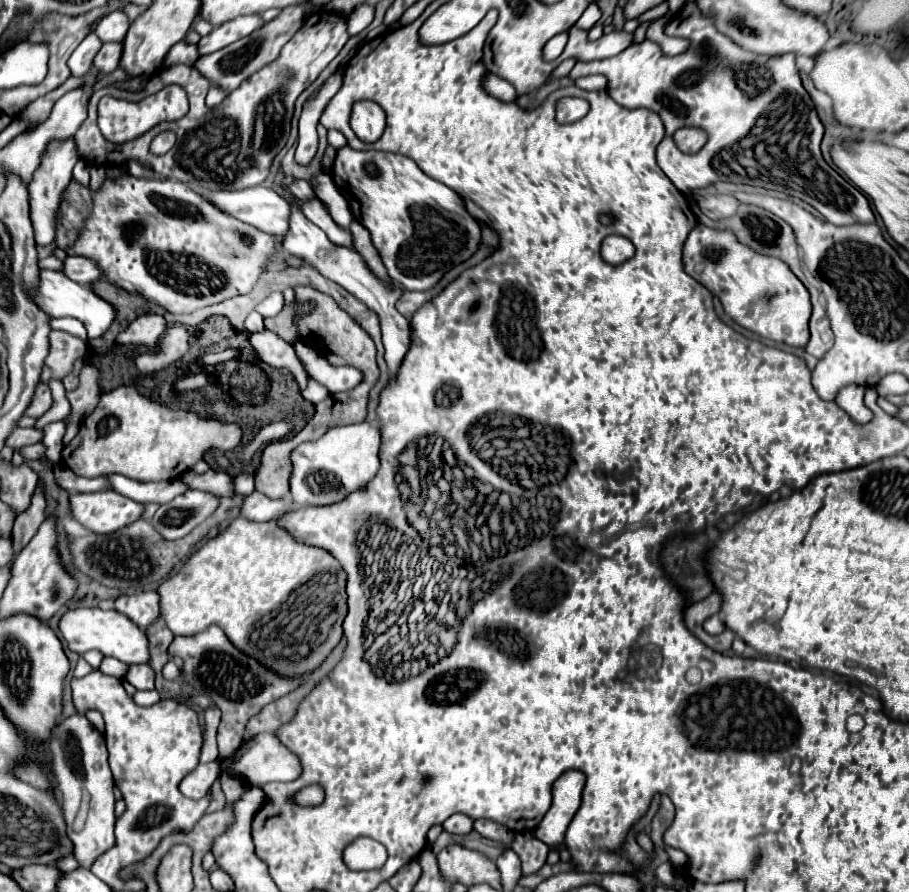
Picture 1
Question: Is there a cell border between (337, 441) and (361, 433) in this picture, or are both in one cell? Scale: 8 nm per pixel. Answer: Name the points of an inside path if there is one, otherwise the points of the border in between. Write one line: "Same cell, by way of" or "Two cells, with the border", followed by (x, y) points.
Same cell, by way of (349, 439)

